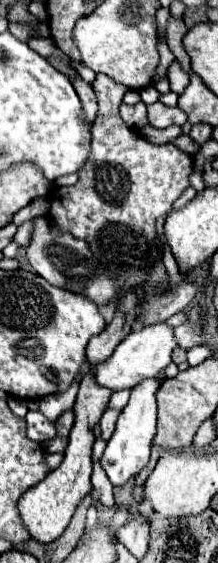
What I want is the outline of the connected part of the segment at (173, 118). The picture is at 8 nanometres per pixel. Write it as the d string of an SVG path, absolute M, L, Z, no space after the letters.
M162 102L148 106L148 120L154 128L168 128L172 124L182 126L188 122L188 118L184 116L184 112L178 106L170 108L170 106L164 106Z

